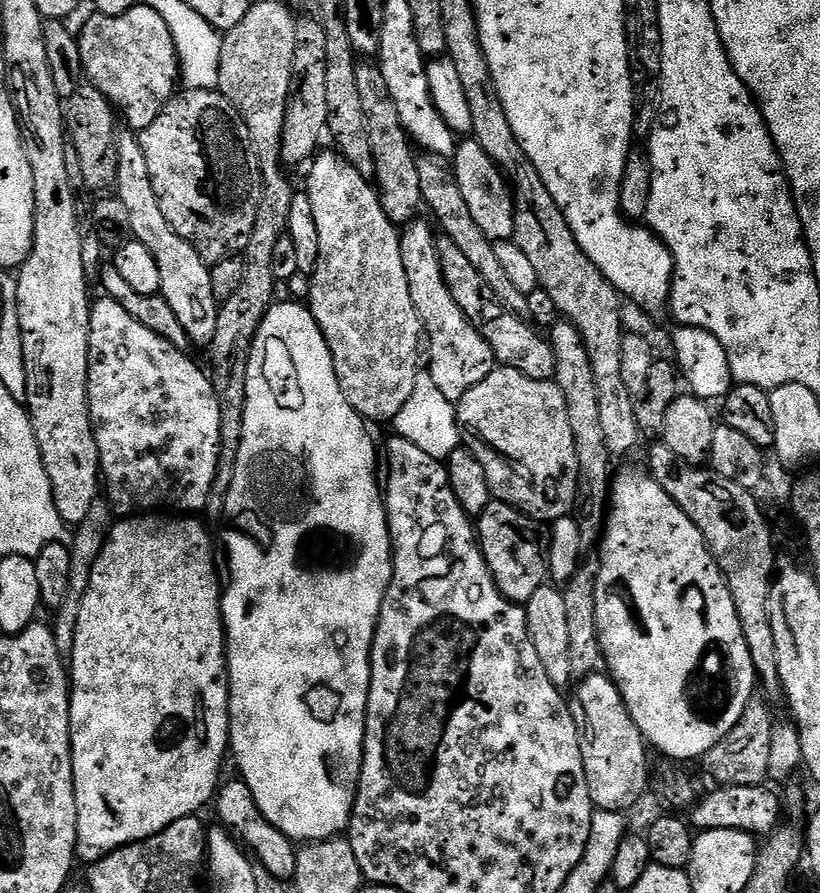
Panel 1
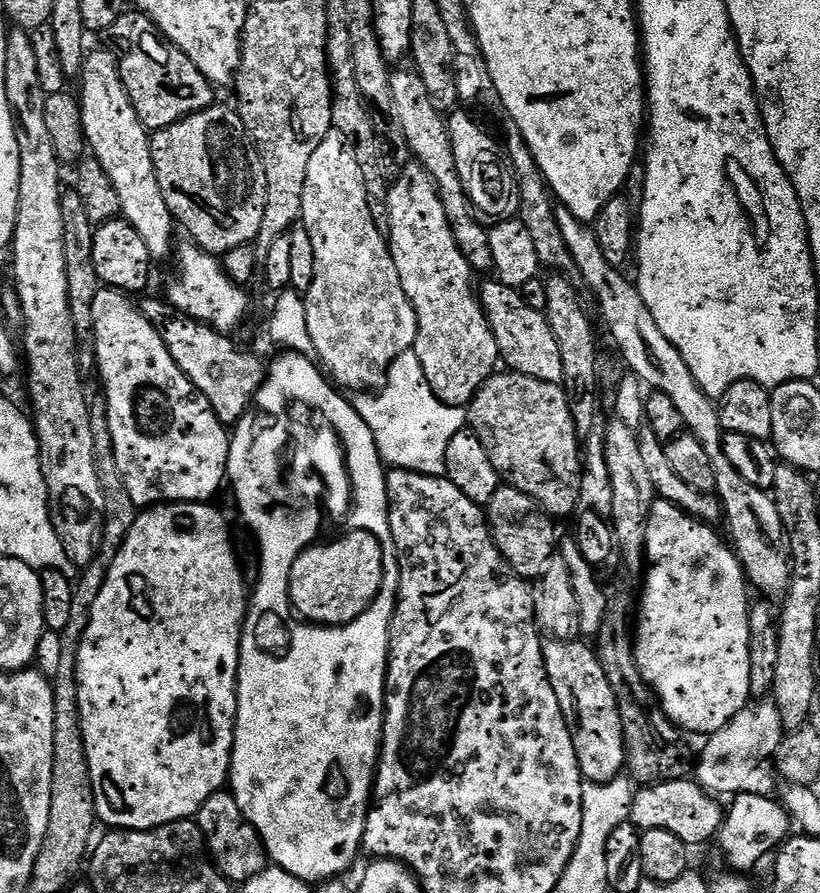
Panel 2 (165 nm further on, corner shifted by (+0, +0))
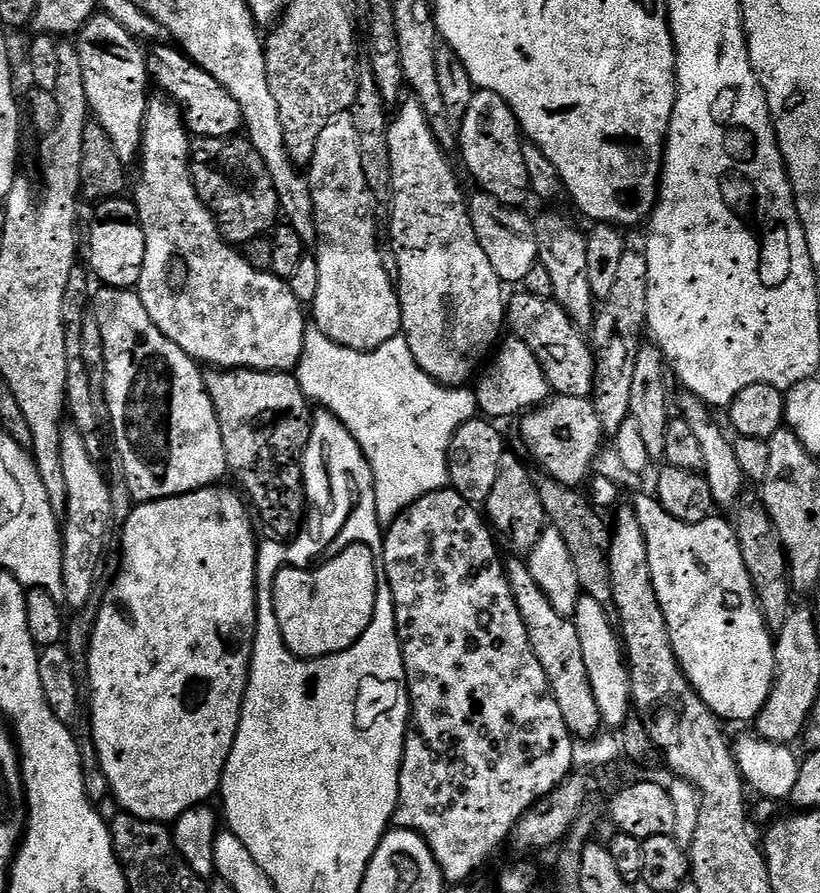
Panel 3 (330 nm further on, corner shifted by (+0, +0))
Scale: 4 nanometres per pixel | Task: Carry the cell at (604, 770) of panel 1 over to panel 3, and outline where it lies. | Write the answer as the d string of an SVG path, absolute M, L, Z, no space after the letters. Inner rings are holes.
M509 559L506 571L512 593L518 602L518 610L522 614L522 622L526 622L530 646L538 662L542 662L542 670L546 670L548 685L552 687L558 710L562 710L562 718L566 718L566 726L576 738L597 735L601 731L602 721L598 714L598 704L594 702L594 692L590 690L586 664L582 662L582 645L578 642L578 630L569 617L558 614L558 610L550 606L550 598L542 594L542 586L534 582L531 567L525 561L523 564L520 560Z

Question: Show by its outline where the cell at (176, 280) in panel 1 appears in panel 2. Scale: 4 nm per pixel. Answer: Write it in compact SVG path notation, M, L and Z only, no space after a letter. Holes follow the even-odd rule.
M112 50L89 51L82 69L83 80L84 89L78 92L78 96L83 112L82 124L87 147L114 182L118 198L122 198L120 211L123 219L128 220L138 230L138 234L142 234L146 250L150 250L153 258L168 255L171 257L174 252L174 217L166 206L166 198L162 198L162 186L156 177L152 157L150 132L140 121L128 87L124 85L123 74L120 72L120 57Z

